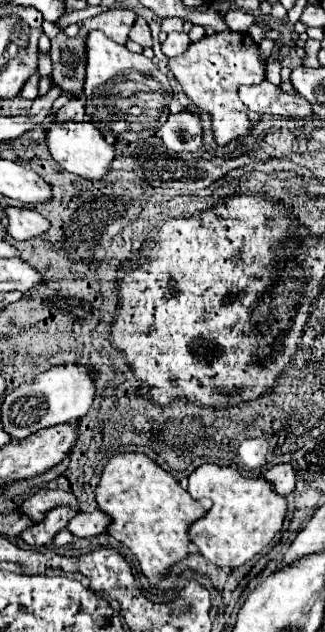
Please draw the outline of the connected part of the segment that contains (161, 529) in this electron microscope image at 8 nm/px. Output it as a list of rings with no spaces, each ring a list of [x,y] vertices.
[[[120,453],[108,461],[96,487],[96,503],[102,511],[82,511],[68,523],[68,531],[76,537],[94,537],[108,529],[116,541],[138,557],[152,589],[160,589],[160,579],[166,577],[178,561],[188,557],[190,523],[198,521],[198,517],[206,515],[212,507],[210,499],[192,499],[170,473],[142,453]]]

